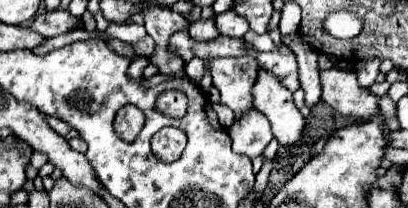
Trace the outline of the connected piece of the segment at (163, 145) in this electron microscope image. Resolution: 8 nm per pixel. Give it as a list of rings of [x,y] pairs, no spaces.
[[[161,128],[153,140],[151,140],[151,148],[153,154],[161,160],[161,162],[173,162],[181,156],[181,152],[185,150],[185,142],[187,142],[187,134],[181,128]]]

